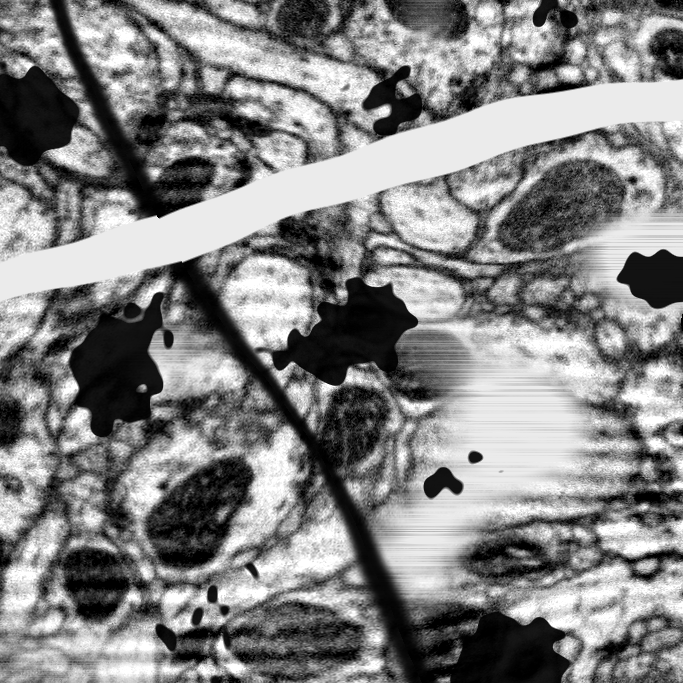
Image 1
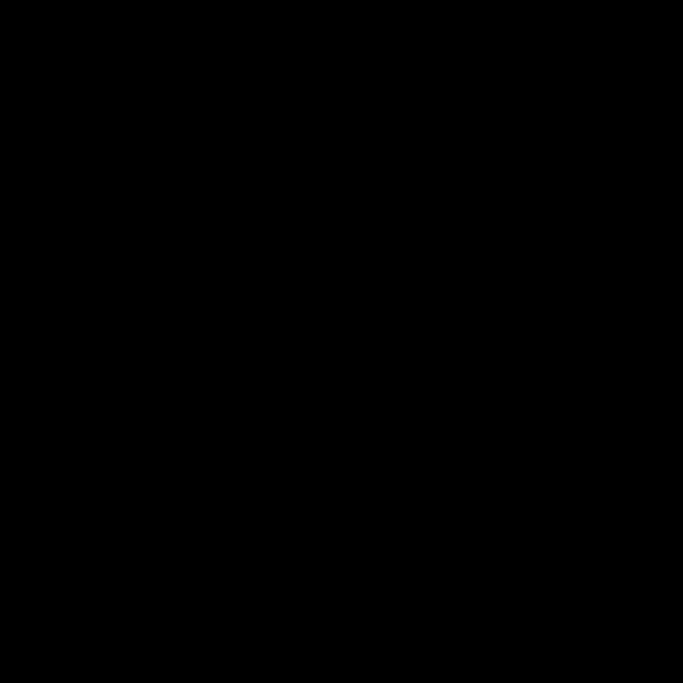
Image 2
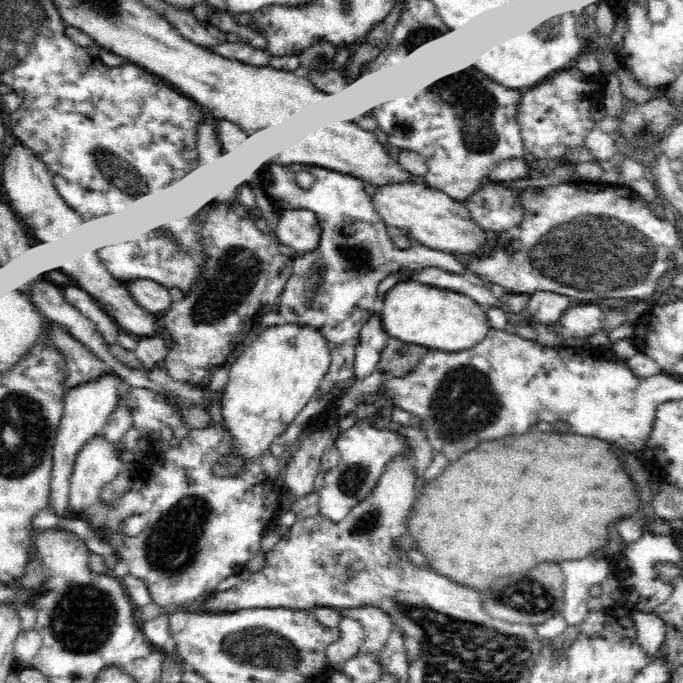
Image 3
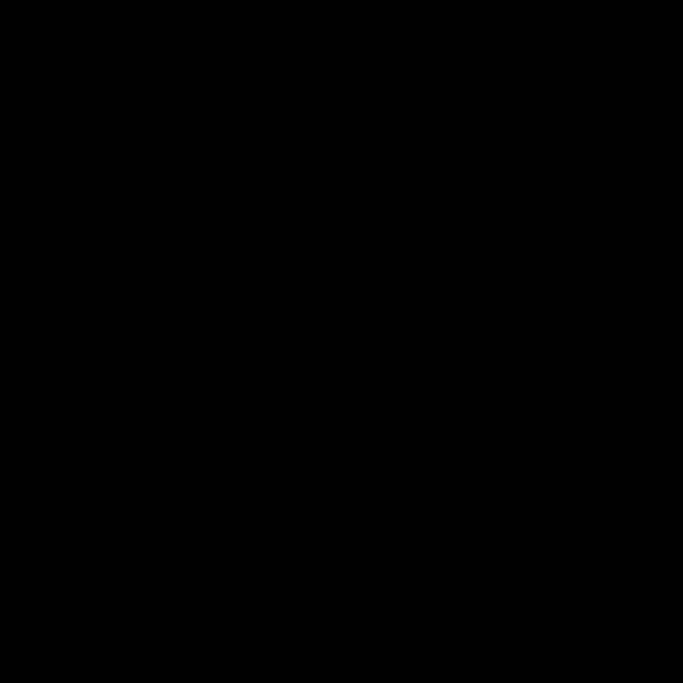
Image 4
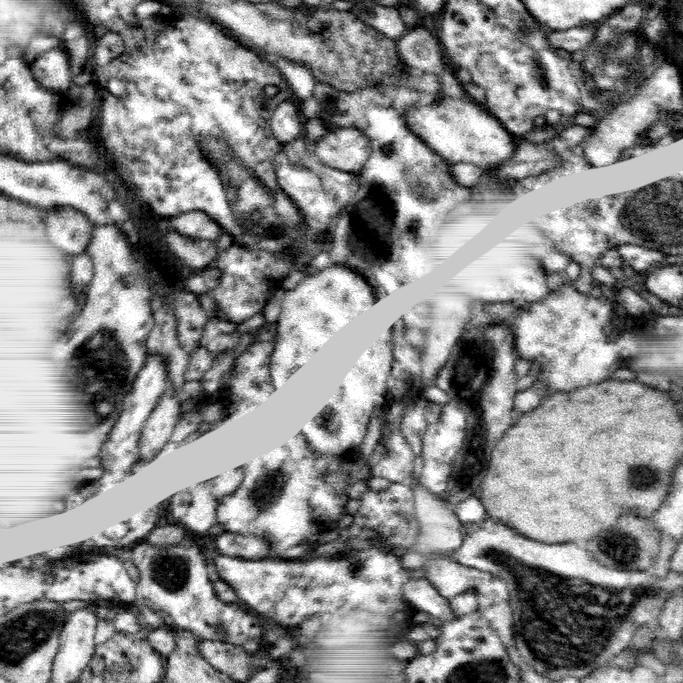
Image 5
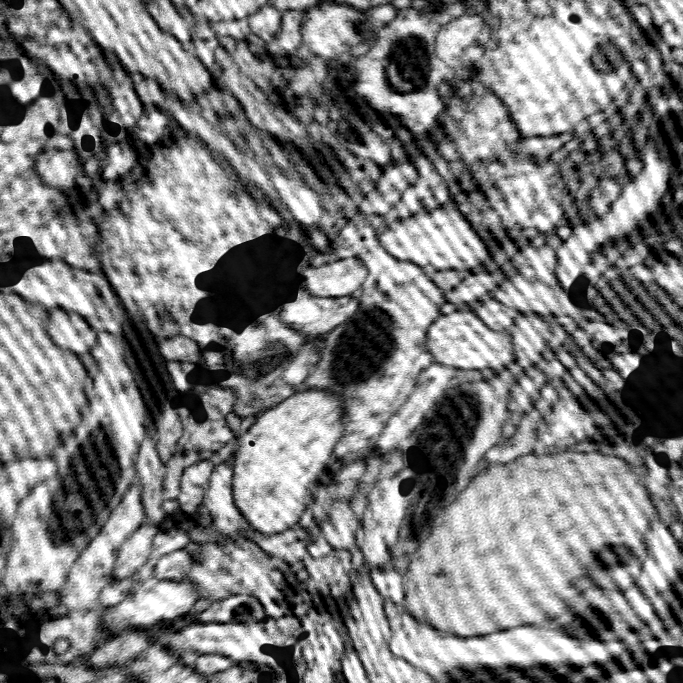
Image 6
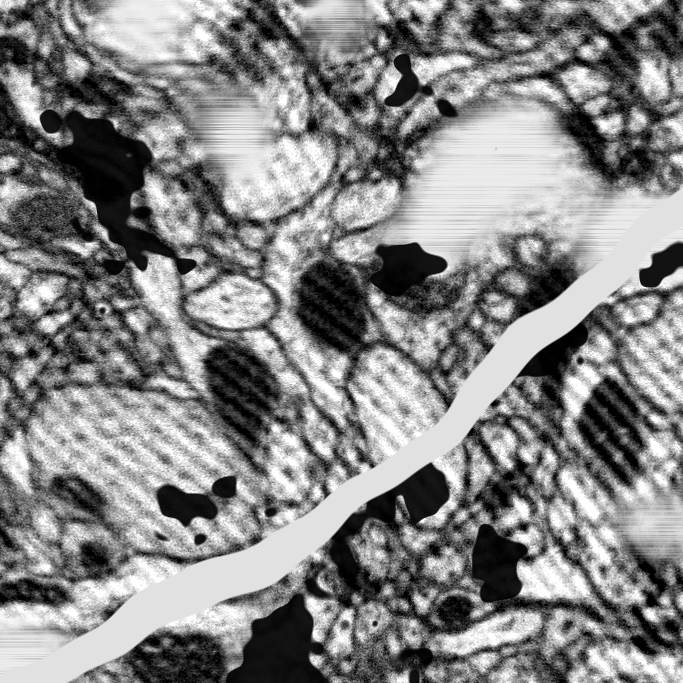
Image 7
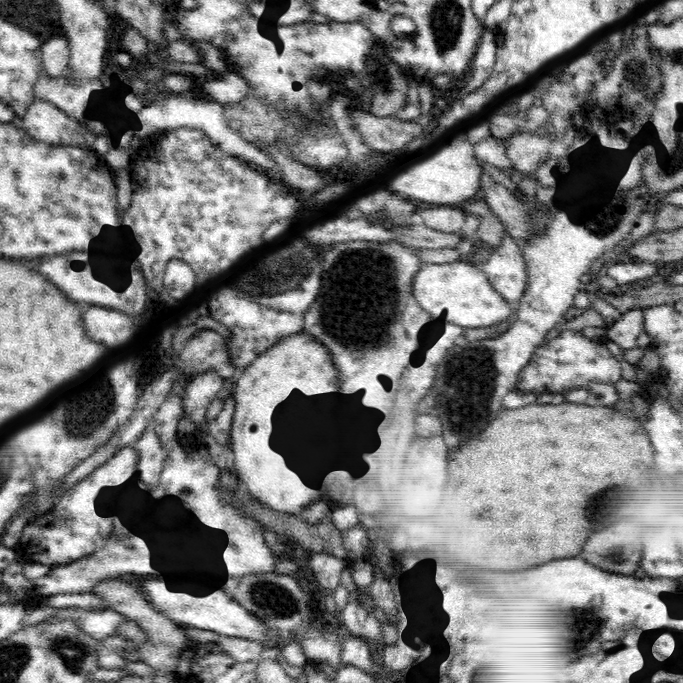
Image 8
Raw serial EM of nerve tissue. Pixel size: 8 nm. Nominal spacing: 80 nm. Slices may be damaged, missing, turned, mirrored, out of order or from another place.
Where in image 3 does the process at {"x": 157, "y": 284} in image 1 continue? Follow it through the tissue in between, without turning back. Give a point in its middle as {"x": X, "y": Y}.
{"x": 86, "y": 407}

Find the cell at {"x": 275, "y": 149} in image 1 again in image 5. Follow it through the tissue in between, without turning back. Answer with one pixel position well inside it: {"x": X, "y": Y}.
{"x": 347, "y": 150}

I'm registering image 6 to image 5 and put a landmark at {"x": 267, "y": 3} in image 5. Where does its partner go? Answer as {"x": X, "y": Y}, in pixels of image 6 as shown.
{"x": 261, "y": 122}

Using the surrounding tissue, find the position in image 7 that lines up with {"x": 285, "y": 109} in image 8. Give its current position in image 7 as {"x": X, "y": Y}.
{"x": 422, "y": 67}

